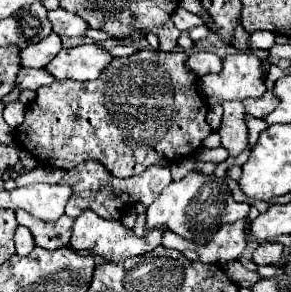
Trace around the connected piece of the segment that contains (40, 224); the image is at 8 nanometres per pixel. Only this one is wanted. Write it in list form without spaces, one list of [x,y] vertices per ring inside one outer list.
[[[16,210],[16,220],[18,220],[18,224],[30,228],[36,246],[48,248],[48,250],[64,248],[70,240],[72,224],[74,224],[74,218],[70,218],[66,214],[60,216],[56,222],[44,222],[24,210]]]

